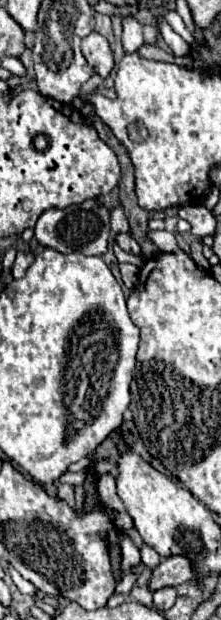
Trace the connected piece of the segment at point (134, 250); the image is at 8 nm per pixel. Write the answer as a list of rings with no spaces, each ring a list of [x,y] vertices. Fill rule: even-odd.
[[[117,234],[117,244],[121,246],[121,250],[125,250],[129,254],[141,254],[139,244],[129,234]]]

